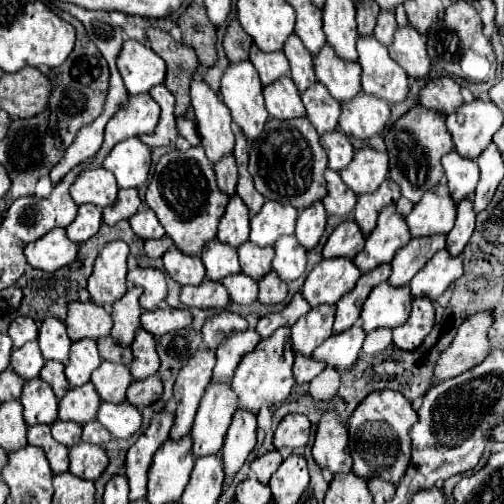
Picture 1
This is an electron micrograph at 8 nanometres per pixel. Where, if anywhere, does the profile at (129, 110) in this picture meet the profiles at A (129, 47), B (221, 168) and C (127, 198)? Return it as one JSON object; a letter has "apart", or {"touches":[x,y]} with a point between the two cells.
{"A":{"touches":[137,95]},"B":"apart","C":"apart"}

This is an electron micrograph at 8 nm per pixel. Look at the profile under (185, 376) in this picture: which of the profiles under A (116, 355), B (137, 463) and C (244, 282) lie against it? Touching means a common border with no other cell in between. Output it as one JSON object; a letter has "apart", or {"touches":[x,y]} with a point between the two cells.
{"A":"apart","B":{"touches":[172,425]},"C":"apart"}

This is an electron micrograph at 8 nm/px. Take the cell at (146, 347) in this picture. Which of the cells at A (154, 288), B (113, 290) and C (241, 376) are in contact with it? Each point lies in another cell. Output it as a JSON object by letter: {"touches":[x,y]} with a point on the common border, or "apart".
{"A":"apart","B":"apart","C":"apart"}

